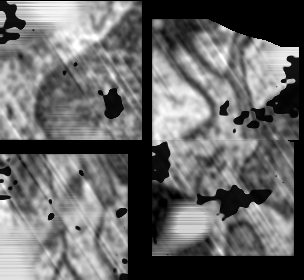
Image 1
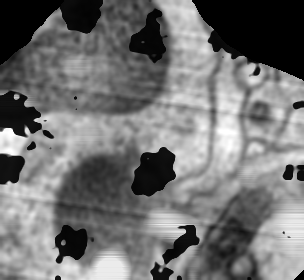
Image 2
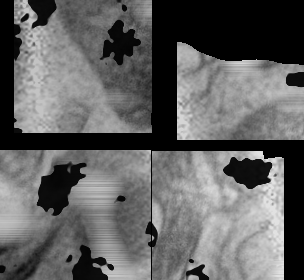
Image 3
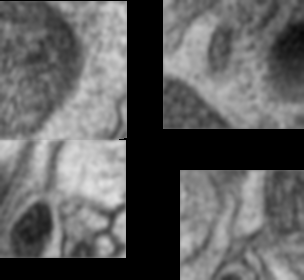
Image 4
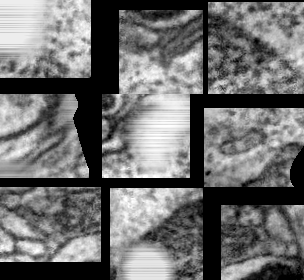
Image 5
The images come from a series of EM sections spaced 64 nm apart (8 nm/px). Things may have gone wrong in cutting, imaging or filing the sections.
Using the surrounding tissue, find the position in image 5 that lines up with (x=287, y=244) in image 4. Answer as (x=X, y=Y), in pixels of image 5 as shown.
(x=50, y=212)

